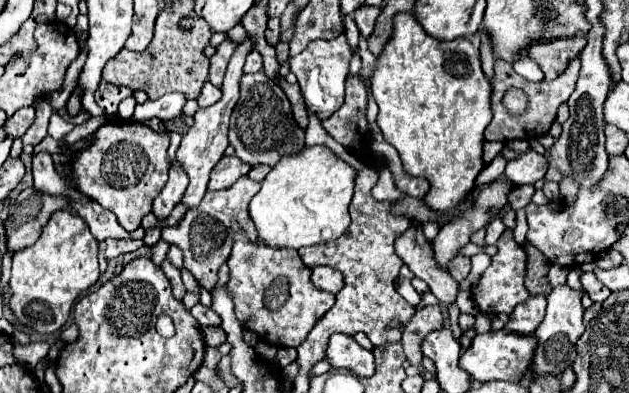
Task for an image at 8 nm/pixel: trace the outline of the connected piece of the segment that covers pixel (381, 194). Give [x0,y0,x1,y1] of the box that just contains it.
[371,167,403,201]

